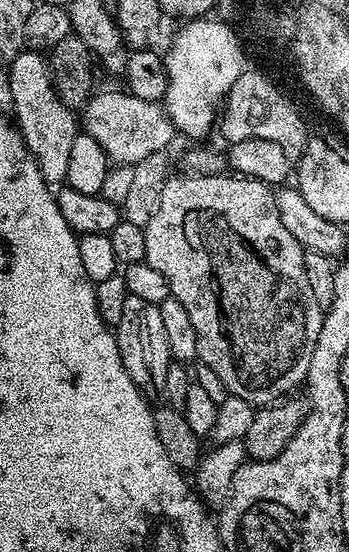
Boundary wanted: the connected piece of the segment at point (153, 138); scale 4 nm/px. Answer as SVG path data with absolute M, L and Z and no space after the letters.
M119 90L95 93L80 111L80 126L88 136L92 136L92 140L96 140L96 144L100 144L100 148L104 148L111 163L137 167L138 162L160 153L176 138L176 131L159 103L140 100L140 96Z

